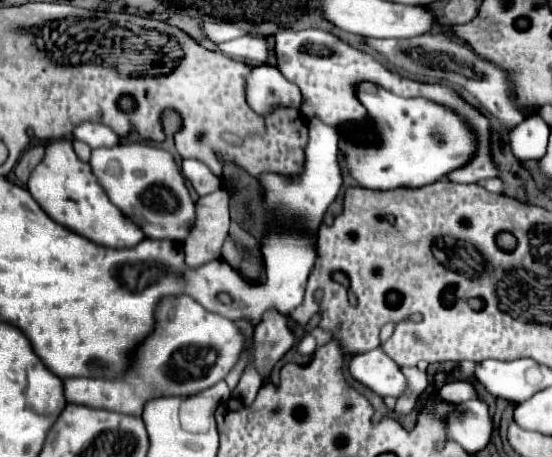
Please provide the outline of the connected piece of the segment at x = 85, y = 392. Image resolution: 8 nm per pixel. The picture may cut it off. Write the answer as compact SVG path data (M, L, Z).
M190 296L164 298L156 310L154 334L138 346L130 370L114 382L76 378L64 380L66 400L140 416L142 406L150 400L150 396L190 396L224 380L238 362L244 344L246 336L232 320L204 310Z

